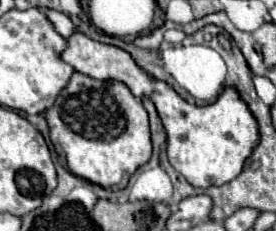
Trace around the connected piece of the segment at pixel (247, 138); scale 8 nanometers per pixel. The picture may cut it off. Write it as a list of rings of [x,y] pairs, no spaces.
[[[79,31],[67,39],[67,49],[61,53],[61,57],[77,73],[89,75],[99,81],[121,81],[131,89],[131,93],[137,99],[147,97],[149,101],[153,101],[161,117],[163,129],[167,133],[169,163],[193,187],[211,187],[229,183],[243,171],[245,161],[259,145],[257,119],[251,113],[249,105],[241,99],[237,87],[225,87],[215,103],[193,105],[185,101],[171,85],[167,85],[161,79],[155,79],[143,67],[139,67],[127,51],[115,45],[103,45],[99,41],[93,41]]]

